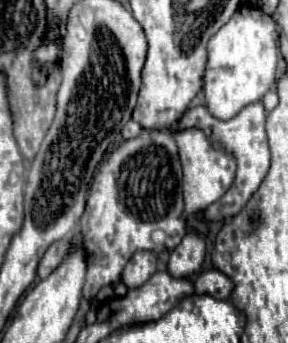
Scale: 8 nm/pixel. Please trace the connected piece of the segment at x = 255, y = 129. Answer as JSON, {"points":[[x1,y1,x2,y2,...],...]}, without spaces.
{"points":[[254,102,250,106,246,106,244,110,240,110,234,118,230,120,218,120,214,118,208,108,204,104,188,110,182,120,180,120,180,128,188,128,188,126,202,126,202,128,210,128,214,140,218,144,222,144,228,152,232,152,236,158,238,158,238,174,236,174,236,180,232,184,232,188,218,200,214,202,206,212,206,220,210,222,216,222,216,220,222,220,222,218,230,218,230,216,236,216,244,204,250,200,250,196,258,190,260,182,264,180,268,168,270,168,270,152,268,152,268,138,266,138,266,132,264,132,264,122,266,122,266,114,264,114,264,106,262,102]]}

